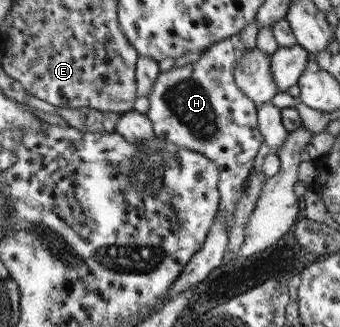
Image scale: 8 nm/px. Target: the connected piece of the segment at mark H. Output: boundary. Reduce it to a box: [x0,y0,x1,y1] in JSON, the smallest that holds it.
[145,34,263,234]

